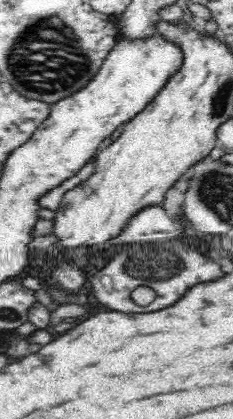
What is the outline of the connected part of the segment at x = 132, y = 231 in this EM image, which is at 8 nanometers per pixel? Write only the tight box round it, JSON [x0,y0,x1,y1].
[111,205,183,246]

